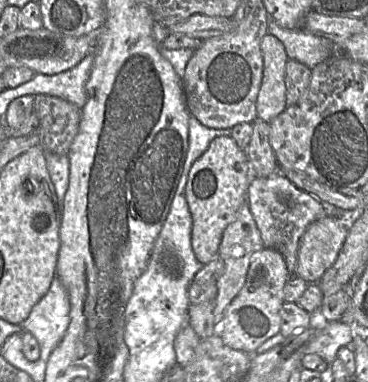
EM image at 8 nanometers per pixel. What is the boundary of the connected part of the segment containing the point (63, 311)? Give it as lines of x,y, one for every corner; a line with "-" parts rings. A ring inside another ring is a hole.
55,275
55,277
54,277
53,280
52,280
52,283
51,283
51,285
50,285
50,288
49,288
48,292
47,292
47,293
40,299
40,301
32,308
32,310
31,310
31,312
30,312
30,315
29,315
28,318
22,323
22,328
23,328
23,330
26,330
26,331
28,331
28,332
30,332
30,331
35,331
35,333
36,333
37,336
39,337
41,343
42,343
42,344
45,344
45,343
46,343
46,340
49,340
49,337
50,337
50,335
51,335
51,331
52,331
52,329
53,329
53,327
54,327
55,322
59,322
59,325
64,325
64,322
66,323
66,329
65,329
65,331
64,331
64,335
65,335
65,332
66,332
66,330
67,330
67,328
68,328
69,321
70,321
69,313
70,313
70,301
69,301
68,293
67,293
65,287
63,286
61,280

